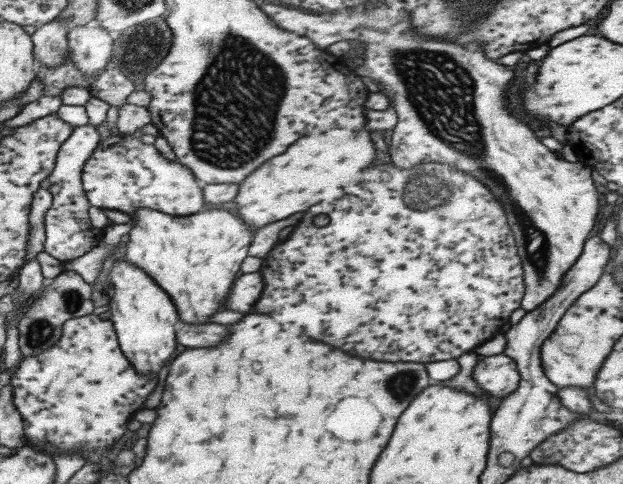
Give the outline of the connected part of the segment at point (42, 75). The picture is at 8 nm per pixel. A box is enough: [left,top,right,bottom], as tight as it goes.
[36,50,98,98]

